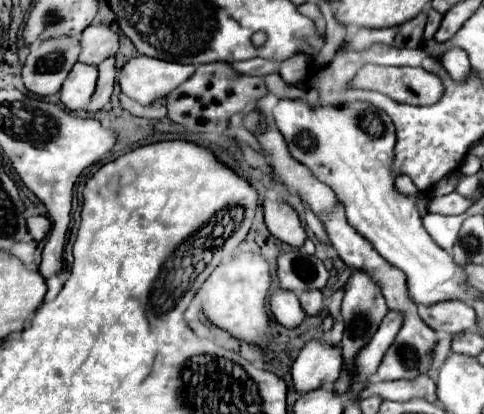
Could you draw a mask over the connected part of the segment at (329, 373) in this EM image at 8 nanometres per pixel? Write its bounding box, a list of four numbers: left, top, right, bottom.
[291,340,341,396]

